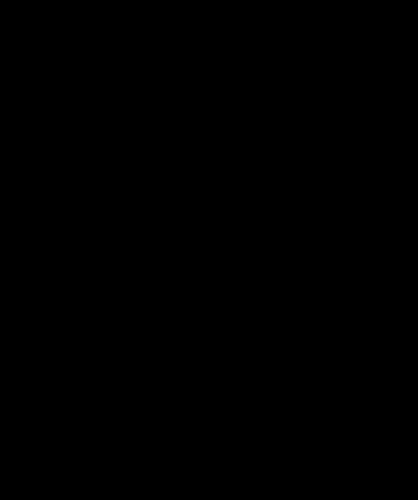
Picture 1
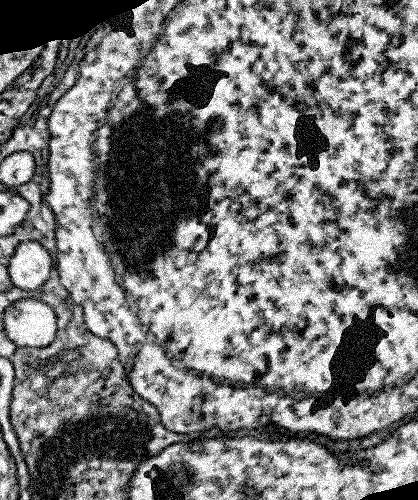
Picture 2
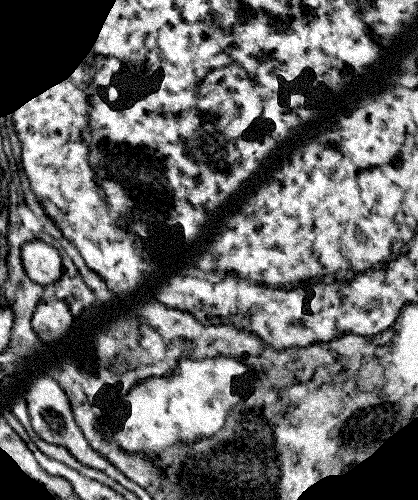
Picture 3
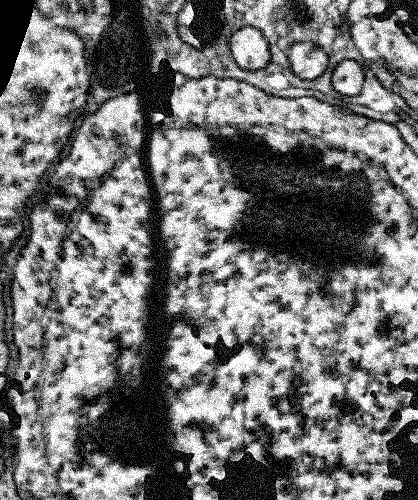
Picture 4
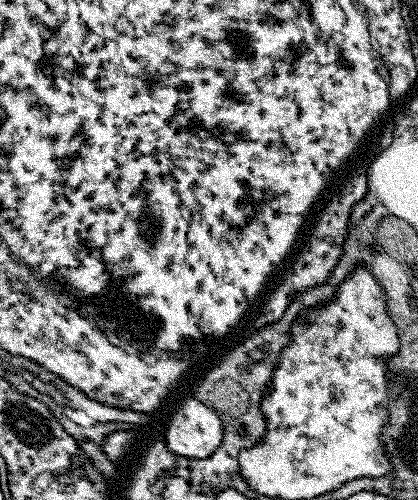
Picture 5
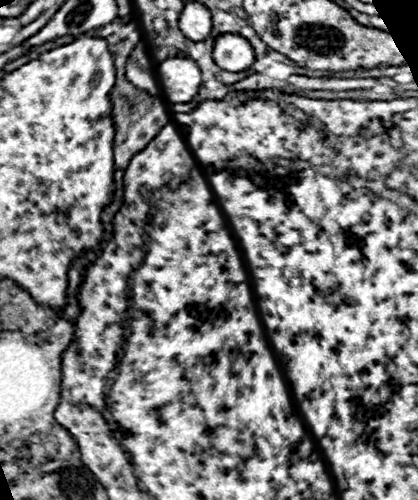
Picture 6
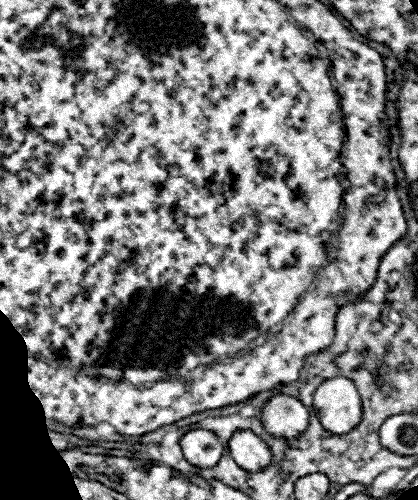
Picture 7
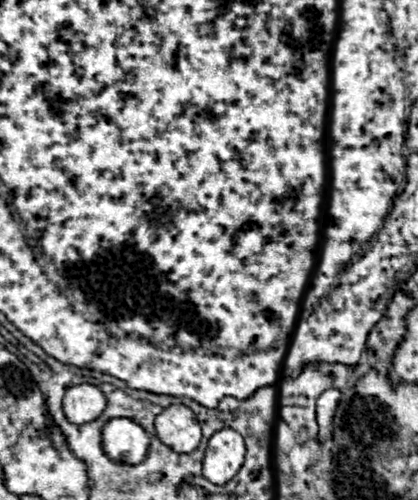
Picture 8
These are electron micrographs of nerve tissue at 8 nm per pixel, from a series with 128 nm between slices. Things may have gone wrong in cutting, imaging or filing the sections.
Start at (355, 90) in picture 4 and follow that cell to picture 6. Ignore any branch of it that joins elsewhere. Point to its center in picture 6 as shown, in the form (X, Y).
(233, 52)

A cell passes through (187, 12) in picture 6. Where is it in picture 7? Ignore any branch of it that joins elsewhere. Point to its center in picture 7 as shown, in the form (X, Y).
(250, 452)

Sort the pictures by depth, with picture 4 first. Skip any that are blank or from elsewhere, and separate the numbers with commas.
4, 2, 7, 8, 3, 5, 6

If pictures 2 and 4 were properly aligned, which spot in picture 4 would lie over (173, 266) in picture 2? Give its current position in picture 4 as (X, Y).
(207, 179)

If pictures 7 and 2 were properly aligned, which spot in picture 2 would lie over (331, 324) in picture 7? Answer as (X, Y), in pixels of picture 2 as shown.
(113, 338)

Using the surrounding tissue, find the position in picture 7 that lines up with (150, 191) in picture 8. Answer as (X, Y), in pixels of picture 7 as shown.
(113, 244)

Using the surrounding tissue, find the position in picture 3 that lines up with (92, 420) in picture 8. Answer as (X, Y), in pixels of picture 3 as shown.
(41, 282)

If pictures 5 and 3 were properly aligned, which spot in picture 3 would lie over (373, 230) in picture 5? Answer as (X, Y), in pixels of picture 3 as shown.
(356, 349)

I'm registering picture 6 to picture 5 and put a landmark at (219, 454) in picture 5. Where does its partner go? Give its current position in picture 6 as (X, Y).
(125, 52)

